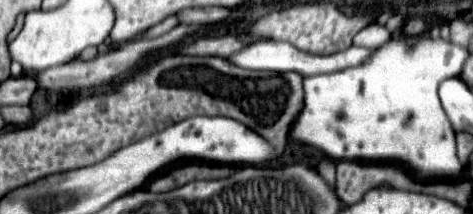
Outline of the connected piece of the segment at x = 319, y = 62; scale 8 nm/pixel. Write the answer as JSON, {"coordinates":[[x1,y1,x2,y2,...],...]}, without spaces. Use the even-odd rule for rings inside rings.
{"coordinates":[[261,40,261,42,253,42,249,44,245,50,233,54,229,60,233,64,237,64,239,68,247,68,247,70,271,70,271,72,299,72,301,76,317,76,317,74,333,74,333,72,341,72,345,68,351,66,359,66,361,62,367,62,367,58,371,56,371,48,361,48,361,46,351,46,345,52,333,54,333,56,317,56,317,54,309,54,309,52,301,52,297,48,293,48,291,44,285,42,277,42,277,40]]}

